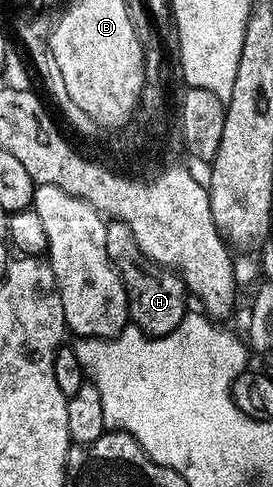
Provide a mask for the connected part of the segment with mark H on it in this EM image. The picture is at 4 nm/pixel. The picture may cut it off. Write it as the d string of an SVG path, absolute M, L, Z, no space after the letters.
M109 221L106 226L106 256L110 256L112 266L120 274L122 284L128 297L128 316L139 330L145 334L161 338L164 334L174 332L185 316L184 298L186 287L183 278L165 266L160 266L138 248L134 232L124 222Z

